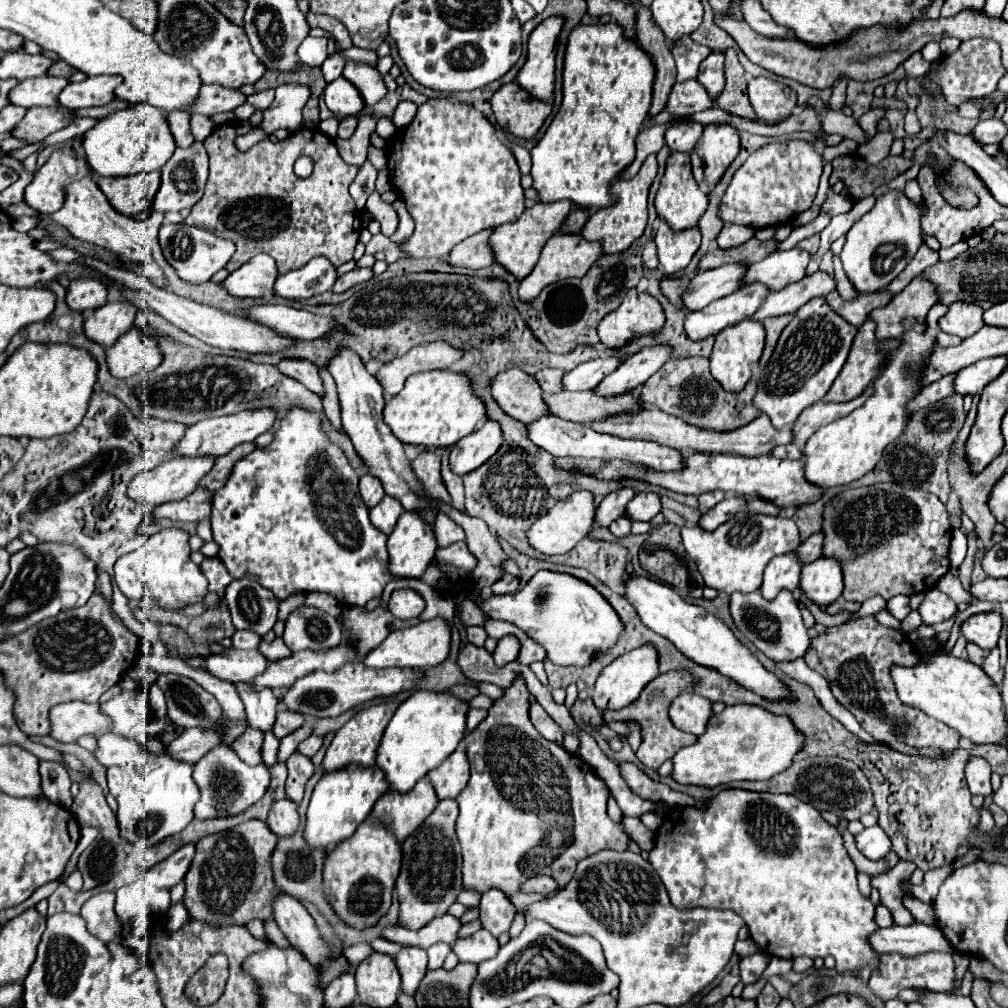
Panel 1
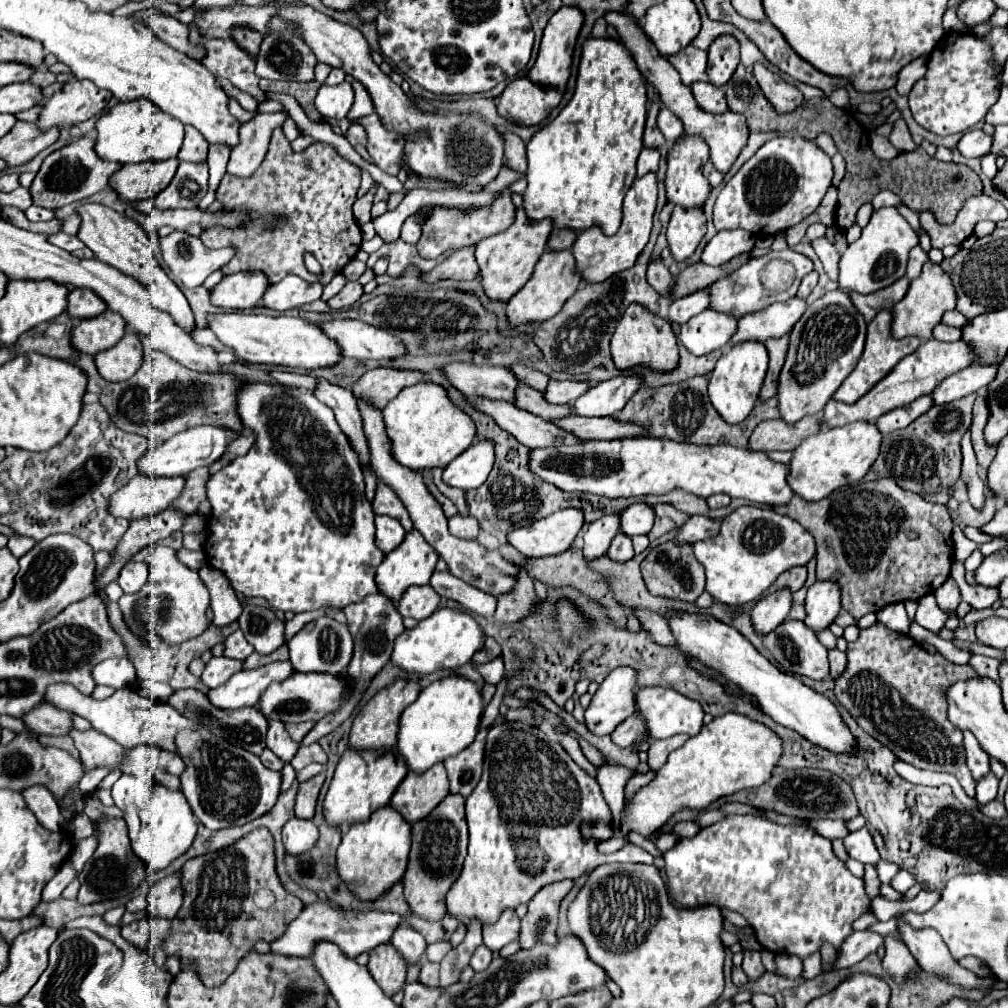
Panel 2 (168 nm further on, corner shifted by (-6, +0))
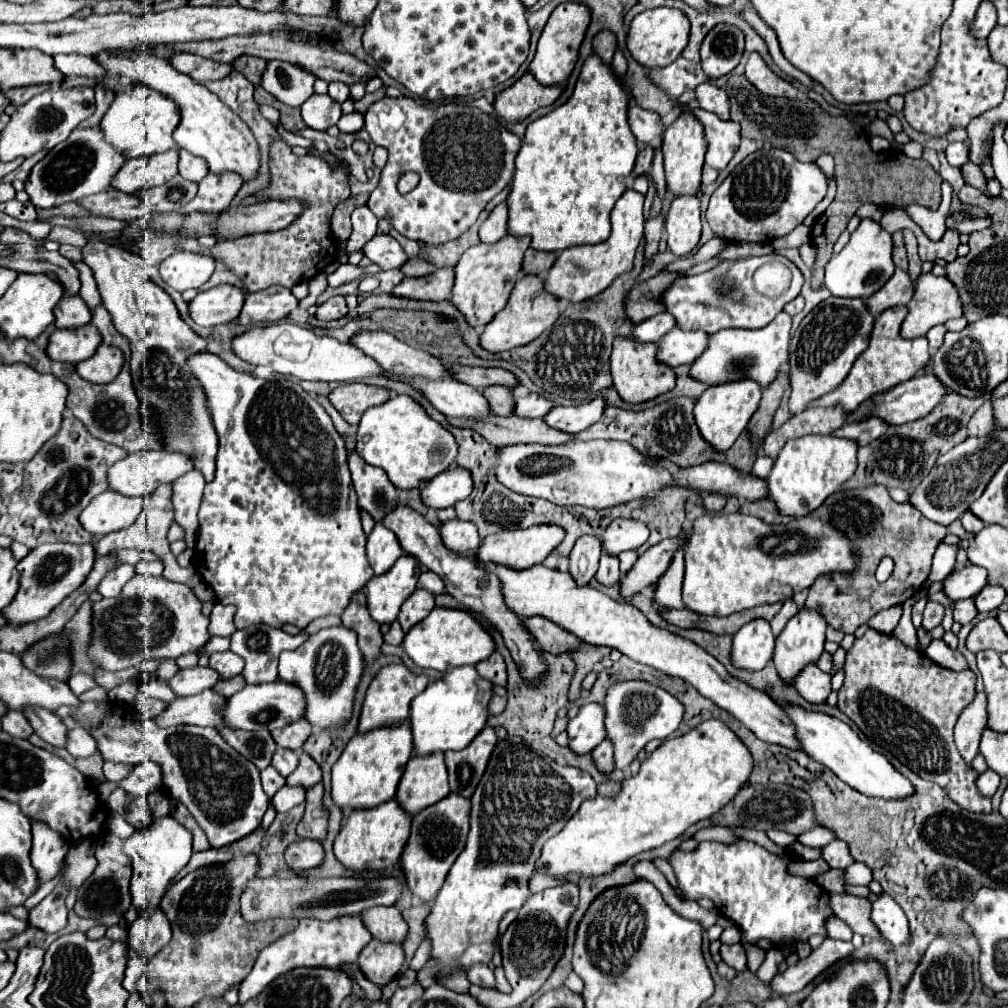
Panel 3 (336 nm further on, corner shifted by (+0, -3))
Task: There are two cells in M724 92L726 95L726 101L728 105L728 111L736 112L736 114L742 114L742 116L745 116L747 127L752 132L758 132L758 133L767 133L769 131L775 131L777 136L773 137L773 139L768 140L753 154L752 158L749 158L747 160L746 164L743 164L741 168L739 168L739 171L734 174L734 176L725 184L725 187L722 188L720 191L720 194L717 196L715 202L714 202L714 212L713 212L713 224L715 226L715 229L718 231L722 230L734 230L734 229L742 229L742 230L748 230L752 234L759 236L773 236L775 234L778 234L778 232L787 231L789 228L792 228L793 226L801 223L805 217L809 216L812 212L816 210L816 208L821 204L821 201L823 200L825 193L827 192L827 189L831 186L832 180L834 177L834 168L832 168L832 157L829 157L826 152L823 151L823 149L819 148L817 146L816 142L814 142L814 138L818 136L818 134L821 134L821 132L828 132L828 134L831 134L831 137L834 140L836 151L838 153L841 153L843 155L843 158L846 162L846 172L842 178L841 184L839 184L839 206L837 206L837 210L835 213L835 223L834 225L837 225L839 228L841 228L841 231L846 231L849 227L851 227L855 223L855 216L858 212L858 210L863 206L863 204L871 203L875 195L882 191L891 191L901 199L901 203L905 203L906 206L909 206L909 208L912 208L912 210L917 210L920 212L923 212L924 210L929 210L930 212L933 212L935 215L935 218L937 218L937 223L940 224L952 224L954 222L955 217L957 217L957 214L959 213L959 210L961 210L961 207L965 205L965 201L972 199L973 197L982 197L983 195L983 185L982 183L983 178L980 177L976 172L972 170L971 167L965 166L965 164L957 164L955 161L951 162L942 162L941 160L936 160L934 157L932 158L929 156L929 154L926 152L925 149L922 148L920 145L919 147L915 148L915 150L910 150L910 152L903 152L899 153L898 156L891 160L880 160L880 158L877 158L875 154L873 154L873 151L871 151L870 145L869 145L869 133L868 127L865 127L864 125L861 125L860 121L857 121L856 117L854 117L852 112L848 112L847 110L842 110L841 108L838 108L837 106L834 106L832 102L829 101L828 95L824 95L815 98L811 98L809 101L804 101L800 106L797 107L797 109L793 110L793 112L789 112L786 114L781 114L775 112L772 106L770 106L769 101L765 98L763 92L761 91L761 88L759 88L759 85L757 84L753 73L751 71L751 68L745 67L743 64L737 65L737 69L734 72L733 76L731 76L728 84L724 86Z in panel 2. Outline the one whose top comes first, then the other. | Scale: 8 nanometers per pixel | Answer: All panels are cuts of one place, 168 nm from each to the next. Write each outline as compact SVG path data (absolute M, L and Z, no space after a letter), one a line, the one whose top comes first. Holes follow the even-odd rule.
M743 64L737 65L737 69L731 76L728 84L724 86L724 92L726 95L726 101L728 105L728 111L736 112L736 114L742 114L745 116L747 127L752 132L767 133L769 131L775 131L776 134L796 133L805 139L814 141L814 138L821 134L821 132L828 132L834 140L836 151L843 155L846 162L846 172L842 178L841 184L839 184L839 206L835 213L835 223L841 231L846 231L855 223L855 216L858 210L863 204L871 203L875 195L882 191L891 191L901 199L901 203L905 203L906 206L923 212L929 210L933 212L937 223L940 224L952 224L955 217L961 210L961 207L965 205L965 201L972 199L973 197L982 197L983 195L983 178L980 177L971 167L965 166L965 164L957 164L955 161L942 162L932 158L920 145L915 150L910 152L899 153L898 156L891 160L880 160L877 158L873 151L871 151L869 145L869 133L868 127L861 125L860 121L857 121L852 112L842 110L837 106L834 106L829 101L828 95L824 95L815 98L811 98L809 101L804 101L793 112L781 114L775 112L769 101L765 98L761 88L757 84L751 68L745 67Z
M796 133L777 134L765 142L720 191L714 202L715 229L748 230L757 237L787 231L816 210L833 177L832 157L816 142Z

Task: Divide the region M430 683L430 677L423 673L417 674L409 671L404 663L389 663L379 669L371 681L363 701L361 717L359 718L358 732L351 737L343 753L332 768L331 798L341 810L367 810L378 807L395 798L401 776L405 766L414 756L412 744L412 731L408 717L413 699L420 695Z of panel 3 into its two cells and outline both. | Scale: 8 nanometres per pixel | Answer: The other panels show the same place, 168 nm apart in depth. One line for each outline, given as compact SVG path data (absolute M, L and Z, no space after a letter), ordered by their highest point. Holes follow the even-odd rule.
M403 662L389 663L381 667L366 691L358 732L367 733L383 726L398 726L401 722L408 722L413 699L427 688L428 683L430 683L429 676L409 671Z
M401 722L398 726L383 726L367 733L357 732L345 746L343 753L332 768L331 798L341 810L367 810L378 807L395 798L405 766L414 756L412 731L409 722Z

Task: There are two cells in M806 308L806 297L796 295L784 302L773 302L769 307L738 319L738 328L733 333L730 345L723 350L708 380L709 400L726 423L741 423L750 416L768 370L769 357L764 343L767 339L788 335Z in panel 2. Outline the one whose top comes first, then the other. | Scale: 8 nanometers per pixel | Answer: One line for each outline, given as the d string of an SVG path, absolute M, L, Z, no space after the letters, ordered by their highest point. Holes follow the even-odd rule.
M798 295L784 302L773 302L769 307L738 319L738 328L730 344L758 341L788 335L793 325L803 316L807 308L806 297Z
M758 341L730 344L723 350L714 370L709 375L708 394L713 407L726 423L741 423L750 416L764 382L768 362L767 347Z

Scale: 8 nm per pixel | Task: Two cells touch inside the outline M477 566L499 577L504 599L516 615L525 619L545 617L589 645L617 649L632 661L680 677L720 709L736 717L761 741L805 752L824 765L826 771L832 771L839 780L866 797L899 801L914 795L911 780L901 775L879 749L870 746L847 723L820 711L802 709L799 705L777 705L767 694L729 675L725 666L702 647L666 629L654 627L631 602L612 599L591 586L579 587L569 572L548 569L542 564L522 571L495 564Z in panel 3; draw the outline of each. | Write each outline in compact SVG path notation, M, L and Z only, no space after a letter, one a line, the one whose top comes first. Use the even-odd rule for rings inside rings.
M477 564L477 566L499 577L504 599L516 615L525 619L535 616L545 617L589 645L617 649L632 661L658 669L666 675L680 677L695 687L701 695L717 704L720 709L736 717L761 741L802 752L802 746L796 738L795 724L781 706L767 694L733 678L725 670L725 666L702 647L666 629L654 627L643 612L636 609L631 602L612 599L591 586L579 587L569 572L548 569L542 564L533 565L522 571L495 564Z
M788 704L781 707L795 724L796 738L802 746L802 752L824 765L826 771L832 771L839 780L855 791L866 797L887 801L905 800L914 795L915 787L911 780L901 775L879 749L870 746L870 743L859 737L847 723L820 711L802 709L799 705Z

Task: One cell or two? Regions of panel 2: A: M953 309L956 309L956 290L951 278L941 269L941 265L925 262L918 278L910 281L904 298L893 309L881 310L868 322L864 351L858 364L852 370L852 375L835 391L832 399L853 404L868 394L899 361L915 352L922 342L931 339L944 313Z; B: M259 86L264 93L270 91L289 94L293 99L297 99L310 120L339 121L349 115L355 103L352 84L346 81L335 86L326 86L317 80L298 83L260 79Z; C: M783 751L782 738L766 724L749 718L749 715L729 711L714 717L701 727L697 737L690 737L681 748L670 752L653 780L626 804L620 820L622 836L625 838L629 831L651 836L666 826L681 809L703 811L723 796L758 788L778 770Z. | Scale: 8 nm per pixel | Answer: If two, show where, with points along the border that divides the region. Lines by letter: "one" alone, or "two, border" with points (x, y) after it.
A: two, border (891, 309), (890, 335), (894, 338), (916, 336), (922, 341)
B: two, border (322, 84), (316, 91), (313, 100), (313, 106), (322, 118)
C: one

